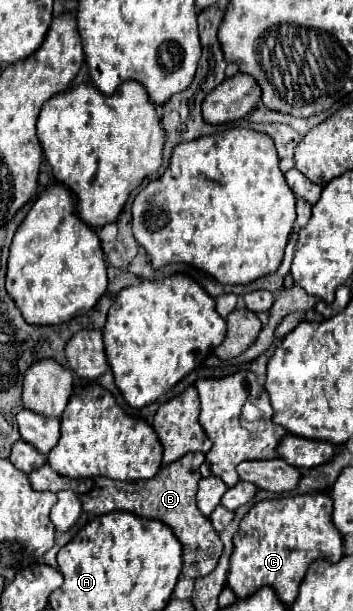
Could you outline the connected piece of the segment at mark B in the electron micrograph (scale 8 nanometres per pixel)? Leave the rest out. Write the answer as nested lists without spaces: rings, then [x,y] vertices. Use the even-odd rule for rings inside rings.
[[[189,452],[177,462],[163,466],[157,472],[157,476],[149,480],[137,480],[137,482],[115,482],[109,478],[97,476],[93,478],[93,490],[89,490],[87,494],[81,494],[79,500],[83,504],[83,510],[89,514],[101,516],[113,510],[125,510],[125,512],[133,512],[143,518],[155,518],[167,524],[183,546],[183,576],[185,578],[205,576],[213,572],[213,568],[217,566],[223,552],[223,542],[219,534],[213,530],[209,518],[203,516],[195,506],[197,482],[201,478],[199,464],[203,464],[203,460],[205,460],[203,452]]]

